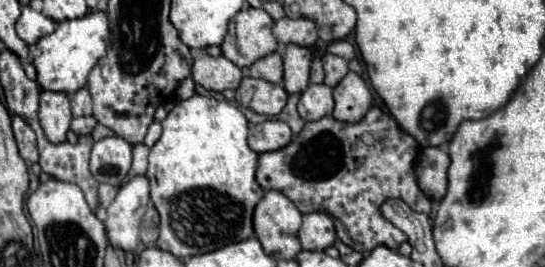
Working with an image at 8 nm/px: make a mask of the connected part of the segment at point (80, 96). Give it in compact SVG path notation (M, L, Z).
M85 87L75 91L75 93L71 93L69 101L71 101L71 109L73 109L75 117L91 115L91 95L89 95L89 91Z

